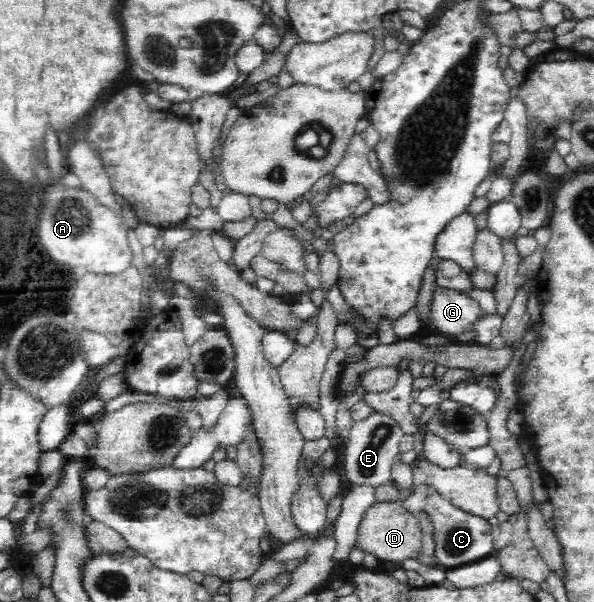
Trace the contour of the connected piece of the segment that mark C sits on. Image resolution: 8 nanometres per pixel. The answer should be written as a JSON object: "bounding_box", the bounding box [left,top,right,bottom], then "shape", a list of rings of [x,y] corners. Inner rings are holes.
{"bounding_box":[399,484,495,570],"shape":[[[428,484],[417,485],[413,491],[399,501],[400,507],[419,518],[419,515],[426,515],[432,525],[432,536],[435,541],[435,555],[438,566],[445,570],[455,569],[463,565],[472,564],[495,554],[492,529],[485,518],[477,517],[453,502],[447,501],[439,492]]]}

